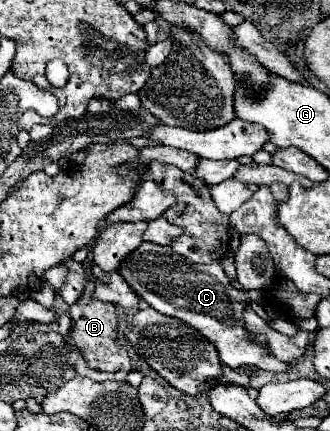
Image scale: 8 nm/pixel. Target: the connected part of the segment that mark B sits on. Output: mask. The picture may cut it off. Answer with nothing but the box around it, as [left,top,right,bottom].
[65,283,131,381]

